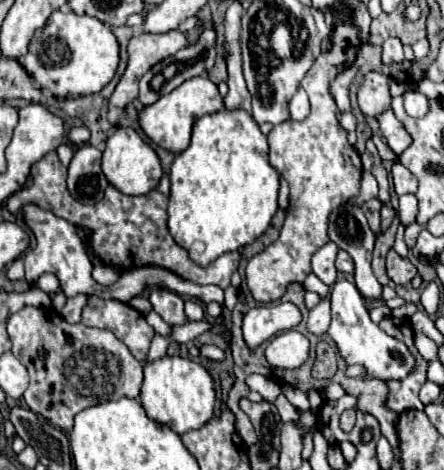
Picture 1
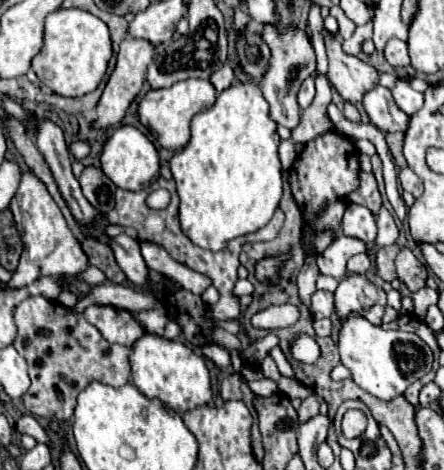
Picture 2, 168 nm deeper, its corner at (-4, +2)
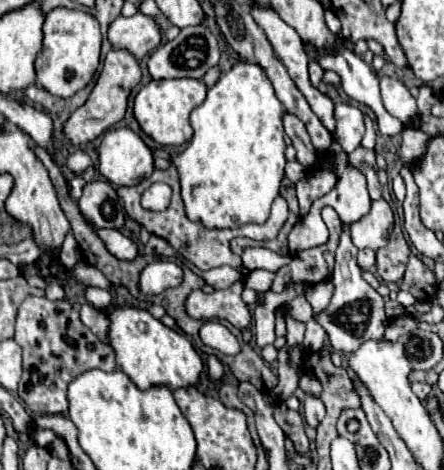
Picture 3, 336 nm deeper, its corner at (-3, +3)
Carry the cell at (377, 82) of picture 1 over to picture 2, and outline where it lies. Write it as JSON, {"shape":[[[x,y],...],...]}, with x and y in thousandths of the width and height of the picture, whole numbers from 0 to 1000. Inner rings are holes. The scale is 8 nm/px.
{"shape":[[[734,60],[725,64],[725,81],[743,132],[743,149],[739,149],[743,179],[775,213],[793,221],[815,217],[820,191],[829,191],[829,183],[851,179],[851,153],[833,136],[815,132],[811,123],[779,115],[770,106],[770,89],[752,81]]]}

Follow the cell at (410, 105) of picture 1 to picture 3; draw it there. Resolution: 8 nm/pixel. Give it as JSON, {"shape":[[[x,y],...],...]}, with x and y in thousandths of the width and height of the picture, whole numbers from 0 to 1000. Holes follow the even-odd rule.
{"shape":[[[858,164],[854,177],[858,177],[858,206],[863,206],[867,232],[899,257],[917,262],[939,240],[935,206],[921,198],[921,189],[899,168]]]}

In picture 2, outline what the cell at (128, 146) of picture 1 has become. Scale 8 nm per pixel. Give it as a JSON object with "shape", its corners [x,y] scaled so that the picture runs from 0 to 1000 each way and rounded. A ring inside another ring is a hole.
{"shape":[[[270,268],[257,277],[257,285],[239,298],[230,332],[230,366],[266,396],[279,404],[320,404],[338,387],[347,387],[360,374],[360,353],[356,353],[356,323],[347,306],[302,268]]]}

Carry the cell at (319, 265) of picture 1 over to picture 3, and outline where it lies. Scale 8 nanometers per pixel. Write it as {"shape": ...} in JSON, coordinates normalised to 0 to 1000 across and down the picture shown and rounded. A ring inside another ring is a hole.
{"shape":[[[867,423],[840,428],[836,449],[786,483],[791,513],[804,530],[858,530],[872,521],[885,487],[885,449]]]}

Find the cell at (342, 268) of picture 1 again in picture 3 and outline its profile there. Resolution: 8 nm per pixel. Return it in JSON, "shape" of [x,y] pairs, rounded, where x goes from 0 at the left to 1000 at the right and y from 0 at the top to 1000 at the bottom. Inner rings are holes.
{"shape":[[[813,530],[813,534],[804,538],[804,564],[809,564],[813,572],[822,572],[822,577],[840,572],[840,568],[845,568],[845,534],[840,534],[840,530]]]}

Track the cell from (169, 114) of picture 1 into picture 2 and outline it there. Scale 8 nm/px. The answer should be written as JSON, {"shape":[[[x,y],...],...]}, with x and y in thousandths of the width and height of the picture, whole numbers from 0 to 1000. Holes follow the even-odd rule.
{"shape":[[[423,166],[410,174],[387,179],[383,187],[338,191],[311,221],[311,251],[315,260],[347,285],[356,306],[378,319],[410,319],[428,298],[428,255],[437,243],[459,238],[486,217],[486,191],[473,170]]]}

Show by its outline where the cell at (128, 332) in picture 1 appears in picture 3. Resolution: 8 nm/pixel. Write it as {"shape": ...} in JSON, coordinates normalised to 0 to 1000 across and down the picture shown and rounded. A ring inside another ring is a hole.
{"shape":[[[191,645],[191,649],[182,653],[182,683],[187,683],[187,691],[196,691],[196,696],[200,696],[236,734],[245,734],[241,700],[245,700],[250,683],[245,683],[241,666],[232,666],[232,662],[214,657],[209,649]]]}

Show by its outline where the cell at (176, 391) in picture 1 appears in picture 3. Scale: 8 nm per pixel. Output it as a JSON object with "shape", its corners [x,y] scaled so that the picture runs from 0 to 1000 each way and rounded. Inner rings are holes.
{"shape":[[[264,653],[255,666],[245,666],[245,679],[250,679],[245,721],[250,738],[259,743],[264,772],[313,828],[336,828],[345,819],[376,819],[376,828],[394,832],[448,819],[448,802],[457,794],[457,768],[417,713],[372,696],[327,657]]]}

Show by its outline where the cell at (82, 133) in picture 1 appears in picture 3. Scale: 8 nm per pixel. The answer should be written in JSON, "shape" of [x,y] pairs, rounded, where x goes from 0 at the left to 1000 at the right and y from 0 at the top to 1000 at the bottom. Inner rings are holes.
{"shape":[[[169,321],[169,326],[155,334],[151,351],[155,351],[155,360],[160,360],[164,368],[187,368],[187,364],[205,351],[205,334],[200,334],[191,321]]]}

